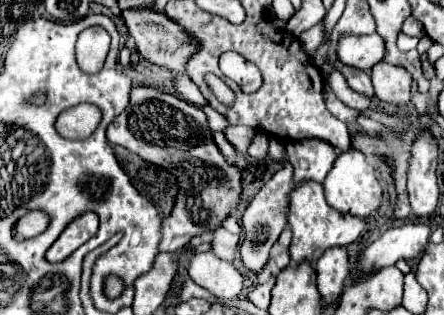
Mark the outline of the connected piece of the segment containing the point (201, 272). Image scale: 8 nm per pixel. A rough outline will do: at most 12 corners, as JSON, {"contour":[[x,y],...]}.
{"contour":[[196,253],[188,271],[196,285],[234,299],[242,273],[214,253]]}

